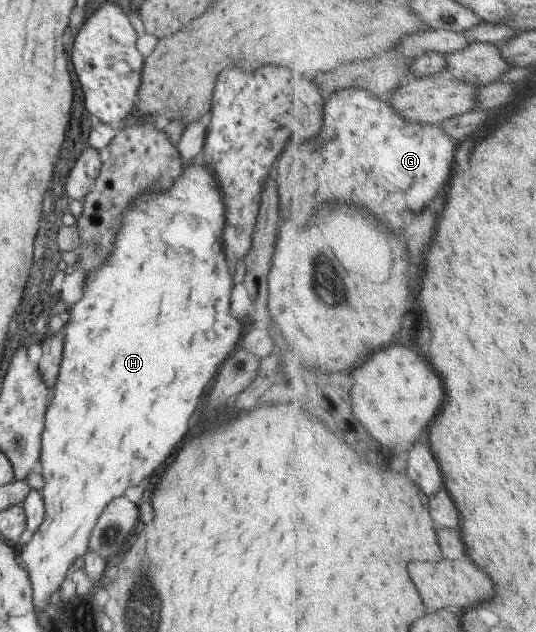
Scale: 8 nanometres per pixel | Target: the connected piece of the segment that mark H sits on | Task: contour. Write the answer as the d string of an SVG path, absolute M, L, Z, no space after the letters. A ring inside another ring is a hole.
M198 153L190 167L182 171L178 181L172 185L170 191L158 193L151 190L144 196L140 195L127 209L128 213L122 215L120 229L116 233L116 243L112 255L106 259L106 263L92 273L92 279L84 283L80 301L74 305L70 311L70 321L64 329L63 346L61 349L61 360L56 383L52 387L50 399L43 419L43 430L39 439L40 475L43 485L39 489L43 499L43 518L36 531L32 534L28 543L22 545L20 550L20 561L24 563L31 583L31 602L33 608L39 616L45 615L49 611L48 599L54 591L58 590L60 583L64 581L66 571L70 569L73 561L82 557L87 550L91 529L94 527L98 516L103 512L104 507L114 499L124 493L124 489L142 483L152 471L156 471L164 459L172 453L176 447L178 439L184 435L188 419L192 417L202 391L214 377L218 365L226 359L234 345L238 343L240 337L240 322L230 317L230 292L233 286L232 270L230 269L225 255L222 253L220 245L220 231L224 225L224 215L222 215L222 203L220 203L219 191L216 191L216 183L213 174L208 173L206 167L200 165L203 160L202 153Z

